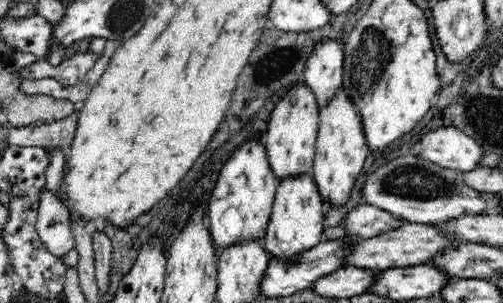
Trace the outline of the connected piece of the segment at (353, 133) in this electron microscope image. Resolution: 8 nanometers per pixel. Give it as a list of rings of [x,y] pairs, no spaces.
[[[341,87],[336,96],[320,111],[317,131],[316,154],[313,161],[312,176],[325,205],[341,208],[350,200],[357,178],[361,176],[369,148],[361,126],[361,114],[355,110],[353,102]]]

